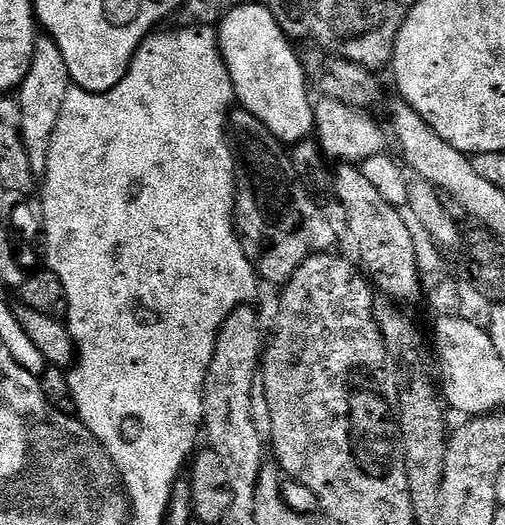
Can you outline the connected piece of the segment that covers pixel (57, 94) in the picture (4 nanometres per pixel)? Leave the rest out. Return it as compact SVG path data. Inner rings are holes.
M40 41L33 52L32 64L28 76L19 87L17 101L22 110L21 133L23 143L30 156L30 164L37 178L44 177L50 140L56 128L66 94L71 87L69 75L62 65L61 52L53 42Z

